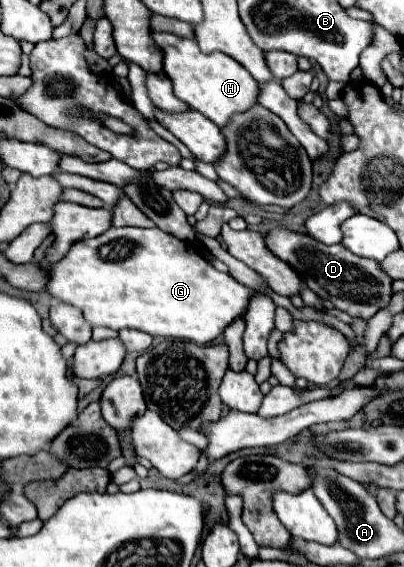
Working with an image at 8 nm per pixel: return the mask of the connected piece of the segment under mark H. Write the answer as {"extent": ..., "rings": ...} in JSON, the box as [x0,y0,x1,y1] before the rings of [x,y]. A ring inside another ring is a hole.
{"extent":[153,33,261,127],"rings":[[[153,33],[155,43],[163,49],[163,71],[173,81],[175,95],[183,99],[191,109],[211,119],[217,127],[229,125],[233,115],[239,115],[257,105],[261,85],[251,73],[225,53],[201,53],[197,41],[183,41],[169,33]]]}

